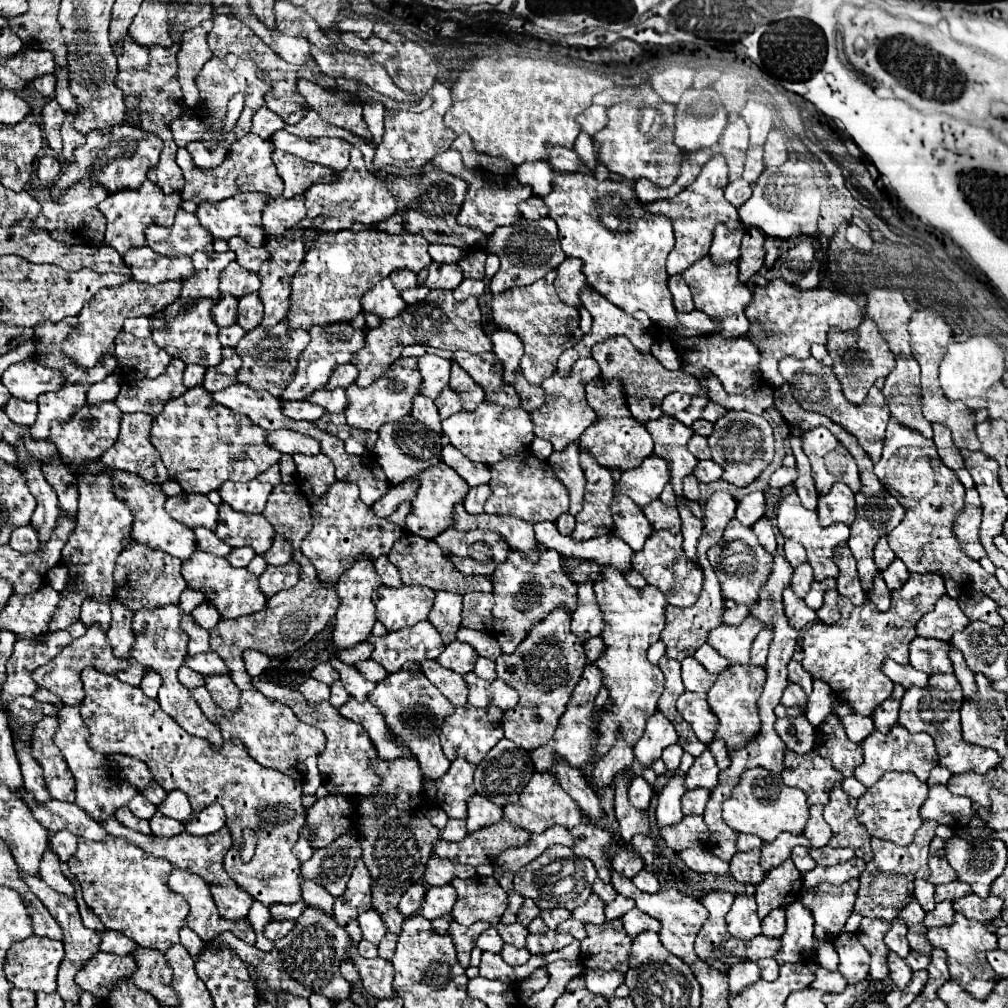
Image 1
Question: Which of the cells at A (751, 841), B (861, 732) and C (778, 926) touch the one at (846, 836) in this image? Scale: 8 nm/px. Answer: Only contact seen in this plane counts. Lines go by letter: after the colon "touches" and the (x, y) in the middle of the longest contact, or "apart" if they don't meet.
A: apart
B: apart
C: apart

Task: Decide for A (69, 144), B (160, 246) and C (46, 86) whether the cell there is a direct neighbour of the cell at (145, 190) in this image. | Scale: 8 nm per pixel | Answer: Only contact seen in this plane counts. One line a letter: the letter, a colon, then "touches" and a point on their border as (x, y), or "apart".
A: apart
B: touches (159, 225)
C: apart

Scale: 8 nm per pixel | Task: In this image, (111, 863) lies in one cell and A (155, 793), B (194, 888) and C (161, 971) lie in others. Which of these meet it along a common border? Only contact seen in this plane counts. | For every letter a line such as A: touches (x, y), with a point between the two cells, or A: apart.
A: apart
B: touches (177, 894)
C: touches (151, 948)

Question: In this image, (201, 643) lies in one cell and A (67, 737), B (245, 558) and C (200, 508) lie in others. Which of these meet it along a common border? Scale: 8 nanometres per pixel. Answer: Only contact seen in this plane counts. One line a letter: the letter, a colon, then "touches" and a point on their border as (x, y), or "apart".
A: apart
B: apart
C: apart

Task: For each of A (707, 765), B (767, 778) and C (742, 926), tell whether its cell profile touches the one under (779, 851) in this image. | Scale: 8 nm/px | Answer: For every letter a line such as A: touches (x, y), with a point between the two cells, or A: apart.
A: apart
B: touches (783, 832)
C: apart

